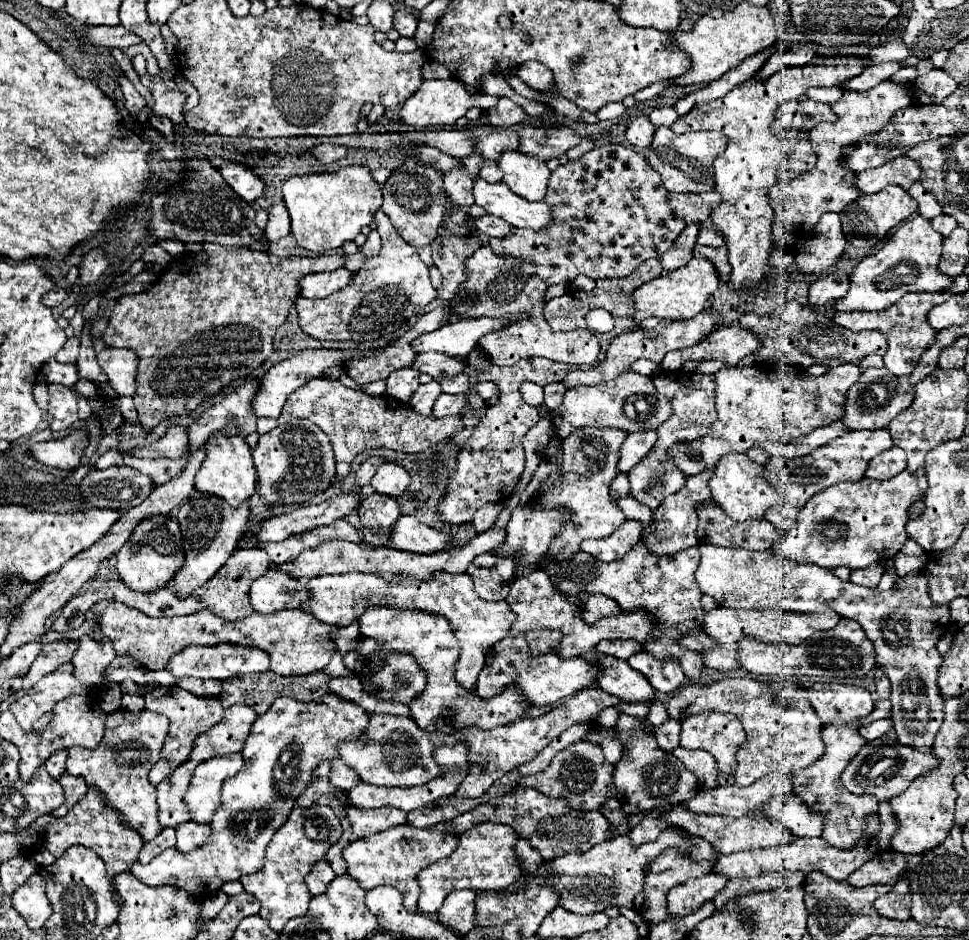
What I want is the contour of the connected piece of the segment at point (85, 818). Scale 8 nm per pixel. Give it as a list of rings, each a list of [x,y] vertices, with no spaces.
[[[89,789],[87,795],[63,817],[51,823],[45,831],[45,849],[51,851],[55,857],[61,857],[71,845],[81,845],[93,849],[107,865],[107,877],[113,883],[115,875],[131,871],[131,865],[135,863],[135,857],[139,855],[139,849],[143,847],[143,839],[139,833],[135,833],[129,827],[123,827],[117,813],[107,809],[101,803],[103,795],[97,789]]]

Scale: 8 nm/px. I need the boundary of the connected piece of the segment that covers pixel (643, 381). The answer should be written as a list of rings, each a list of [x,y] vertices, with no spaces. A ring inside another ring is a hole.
[[[621,373],[613,381],[595,387],[577,387],[565,393],[559,409],[551,413],[551,421],[561,439],[569,437],[579,427],[613,427],[625,433],[653,431],[671,415],[669,401],[657,393],[651,377],[637,373]]]

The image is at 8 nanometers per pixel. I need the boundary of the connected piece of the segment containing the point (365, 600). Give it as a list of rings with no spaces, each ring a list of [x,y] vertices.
[[[341,573],[341,575],[319,575],[307,581],[305,585],[309,589],[309,599],[301,603],[301,609],[311,613],[323,623],[329,625],[351,625],[357,617],[361,617],[363,611],[369,607],[381,605],[391,609],[411,609],[411,611],[427,611],[433,615],[443,615],[451,631],[457,637],[459,643],[459,659],[455,663],[455,679],[461,687],[467,691],[477,689],[477,677],[485,665],[485,653],[501,641],[507,633],[511,623],[515,621],[515,613],[505,601],[481,601],[473,589],[473,581],[469,577],[451,575],[451,573],[437,573],[433,581],[401,581],[397,585],[391,585],[389,579],[377,577],[373,573]]]

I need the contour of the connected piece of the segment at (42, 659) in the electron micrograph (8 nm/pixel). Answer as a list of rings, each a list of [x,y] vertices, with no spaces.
[[[53,641],[43,645],[35,663],[49,663],[49,673],[51,673],[57,667],[69,663],[75,651],[77,651],[77,641]]]

